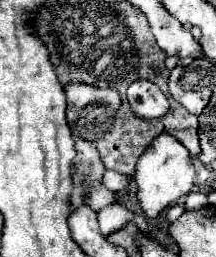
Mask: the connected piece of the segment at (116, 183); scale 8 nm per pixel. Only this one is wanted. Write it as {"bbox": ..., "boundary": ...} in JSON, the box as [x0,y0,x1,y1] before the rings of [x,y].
{"bbox":[103,172,129,190],"boundary":[[[105,172],[103,174],[103,186],[107,186],[109,190],[125,190],[127,184],[129,184],[129,178],[119,172]]]}

